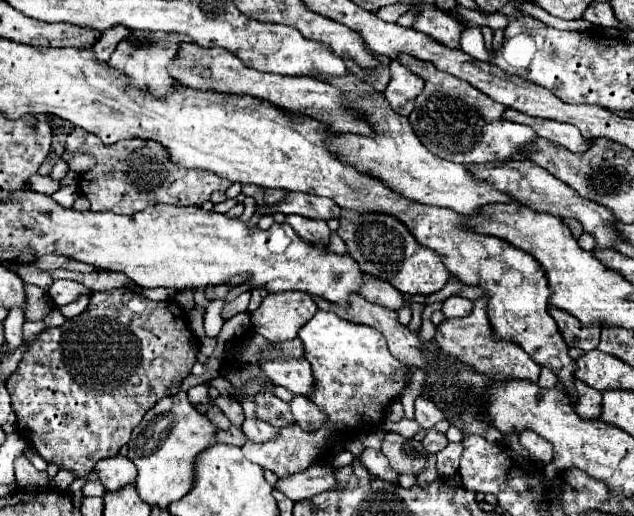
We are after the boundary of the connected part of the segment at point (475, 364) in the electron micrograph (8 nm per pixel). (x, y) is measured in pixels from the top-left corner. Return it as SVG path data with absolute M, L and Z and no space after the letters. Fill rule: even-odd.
M482 297L472 313L468 317L460 317L460 319L444 319L440 325L438 325L438 331L434 335L434 341L438 343L440 351L462 361L464 365L472 367L474 371L482 373L482 375L488 375L492 377L494 381L502 379L504 381L510 381L510 379L526 379L526 381L532 381L536 383L538 381L538 375L540 375L540 367L516 345L516 343L510 343L510 341L496 341L492 337L492 327L490 327L490 321L488 321L488 313L486 313L486 297Z

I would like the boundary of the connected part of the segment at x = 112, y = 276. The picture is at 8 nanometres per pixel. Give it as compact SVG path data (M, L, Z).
M54 269L49 271L53 281L66 279L78 281L84 287L92 291L108 291L108 289L118 289L118 287L134 287L134 281L128 279L124 273L112 273L112 271L98 271L98 273L80 273L65 269Z

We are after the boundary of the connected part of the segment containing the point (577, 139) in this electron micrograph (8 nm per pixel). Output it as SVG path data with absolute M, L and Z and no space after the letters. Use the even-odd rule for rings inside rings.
M506 109L502 117L506 121L530 125L540 137L546 137L546 139L566 147L572 153L582 153L588 147L588 141L580 135L580 131L574 125L566 125L566 123L550 121L550 119L534 119L530 115L522 115L520 111L514 111L514 109Z

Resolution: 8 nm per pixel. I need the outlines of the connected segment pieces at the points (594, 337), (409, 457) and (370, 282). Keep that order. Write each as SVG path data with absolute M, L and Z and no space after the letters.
M554 305L548 307L548 313L556 321L564 341L568 343L568 347L578 347L582 351L592 351L598 347L598 339L600 339L598 323L584 325L578 319L574 319L574 315L570 315L570 313L554 307Z
M388 431L382 441L382 453L398 473L418 475L426 465L426 449L416 439L406 439L398 433Z
M364 275L362 285L358 289L358 295L362 295L370 303L390 307L392 311L398 311L400 307L406 305L402 299L402 293L398 293L390 283L376 279L376 277L370 277L370 275Z

